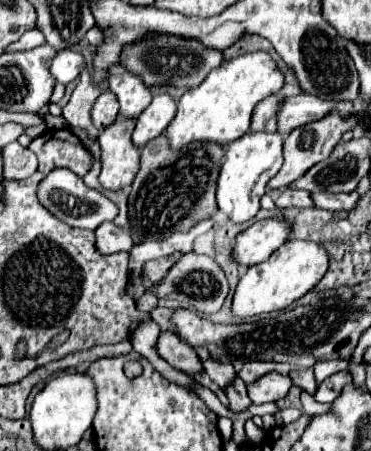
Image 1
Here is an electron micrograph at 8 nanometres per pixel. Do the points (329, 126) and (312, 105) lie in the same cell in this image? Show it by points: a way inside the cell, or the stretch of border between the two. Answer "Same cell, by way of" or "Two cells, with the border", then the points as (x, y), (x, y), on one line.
Two cells, with the border (284, 136), (289, 135), (293, 129), (320, 121), (332, 112), (337, 112), (338, 116), (342, 117), (342, 120), (348, 121), (353, 119)

